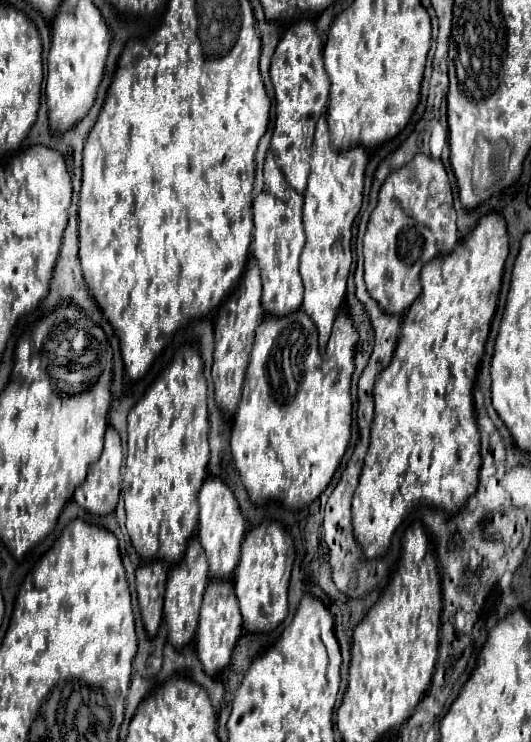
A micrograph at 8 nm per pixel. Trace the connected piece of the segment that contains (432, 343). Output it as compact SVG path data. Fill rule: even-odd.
M492 211L476 223L476 227L456 245L452 253L434 257L420 273L422 293L404 315L402 335L390 367L384 369L376 381L376 409L370 433L370 449L352 501L354 533L368 559L380 557L388 551L394 529L414 505L424 503L440 507L452 515L476 491L480 469L480 433L474 419L472 385L476 381L478 363L484 355L490 321L496 311L506 257L506 221L500 213Z

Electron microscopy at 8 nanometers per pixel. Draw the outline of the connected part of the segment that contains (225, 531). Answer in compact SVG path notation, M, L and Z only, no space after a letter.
M208 477L200 491L198 491L198 505L200 505L200 521L198 521L198 537L208 557L210 575L216 579L232 577L232 571L240 559L240 543L246 535L246 519L238 507L238 501L232 489L220 477Z

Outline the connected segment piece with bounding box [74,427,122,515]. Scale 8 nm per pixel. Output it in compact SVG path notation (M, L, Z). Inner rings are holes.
M114 427L106 429L100 459L88 469L86 481L76 489L74 501L94 515L108 515L116 509L122 487L122 445Z

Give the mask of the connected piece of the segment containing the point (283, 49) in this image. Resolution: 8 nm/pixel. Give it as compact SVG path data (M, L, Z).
M310 19L294 21L284 37L280 39L270 65L270 79L276 93L276 123L270 149L276 153L276 163L280 165L288 183L304 193L310 175L312 139L314 127L328 105L328 73L322 59L322 39L316 33L316 25Z

